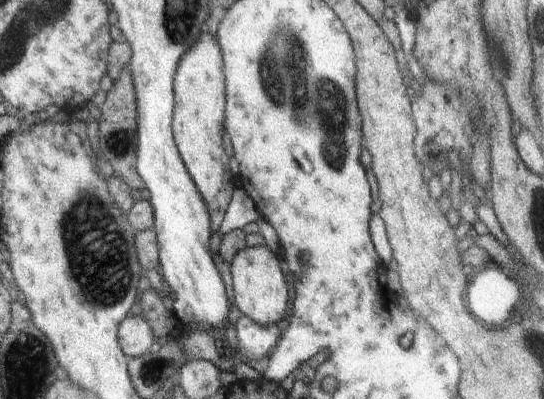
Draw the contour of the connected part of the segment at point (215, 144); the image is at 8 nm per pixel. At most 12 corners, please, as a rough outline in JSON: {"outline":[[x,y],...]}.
{"outline":[[215,35],[175,71],[179,155],[220,229],[235,191]]}

